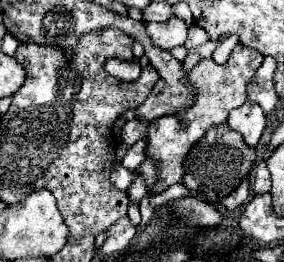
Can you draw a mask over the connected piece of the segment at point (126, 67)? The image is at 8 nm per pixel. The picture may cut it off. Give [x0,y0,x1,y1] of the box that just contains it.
[105,60,141,82]

